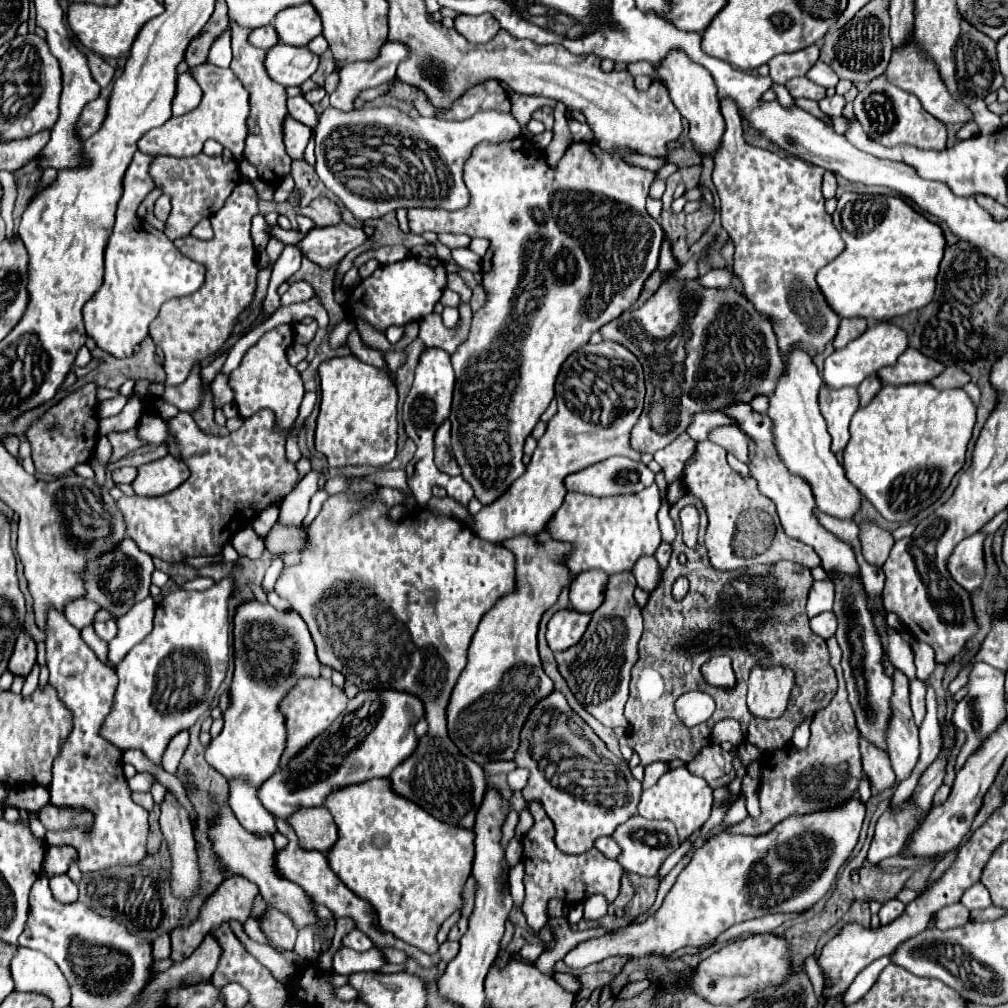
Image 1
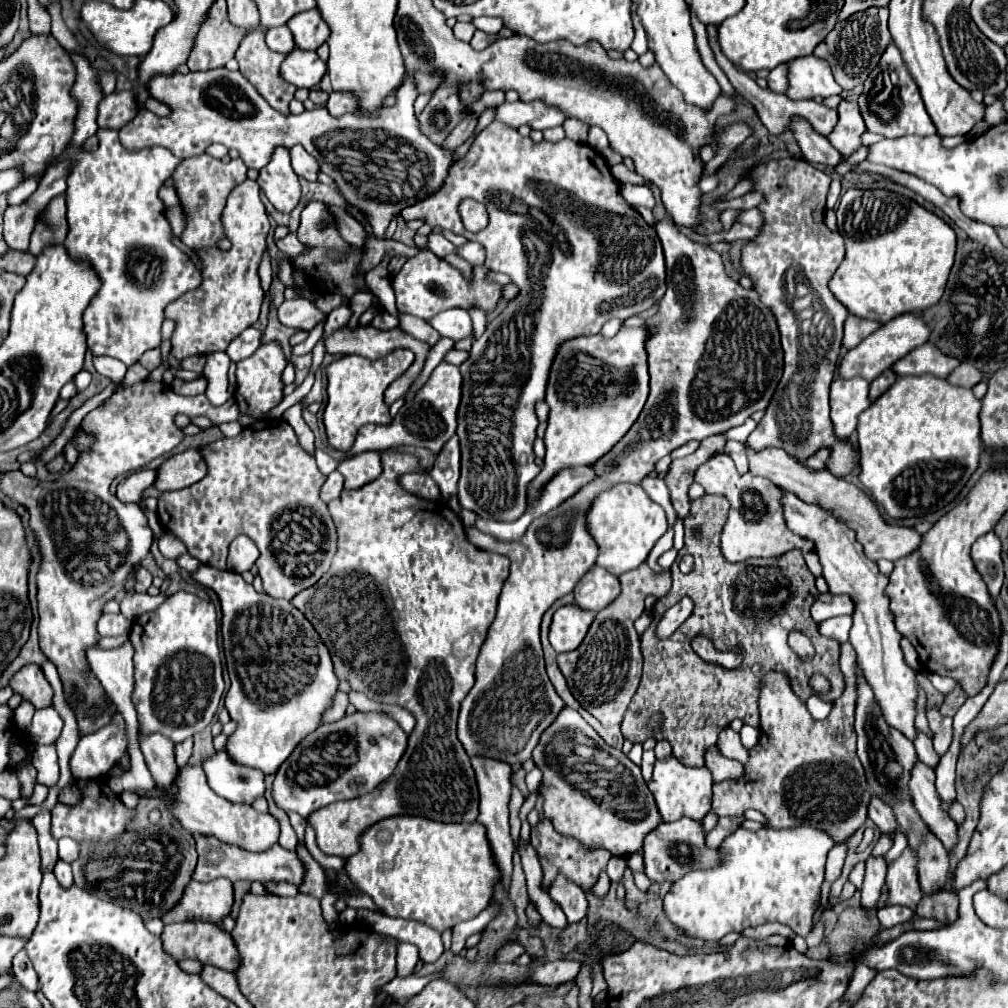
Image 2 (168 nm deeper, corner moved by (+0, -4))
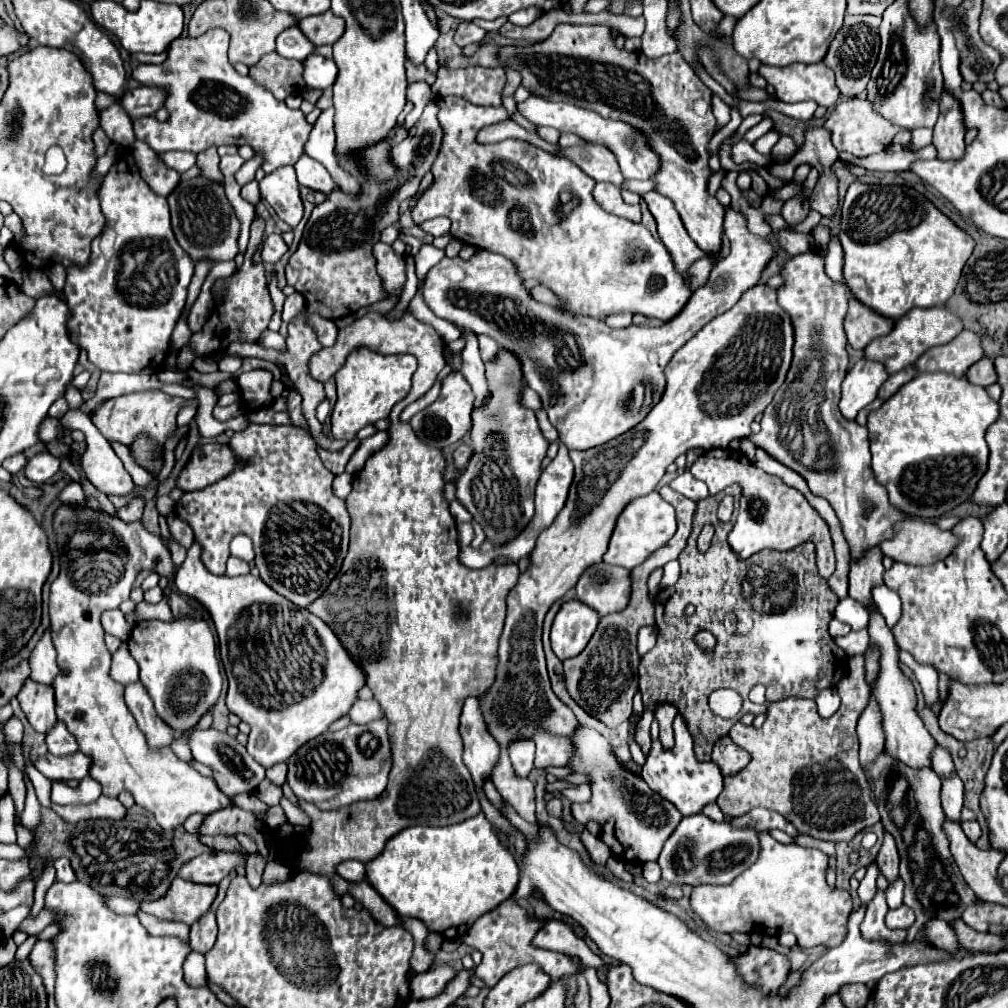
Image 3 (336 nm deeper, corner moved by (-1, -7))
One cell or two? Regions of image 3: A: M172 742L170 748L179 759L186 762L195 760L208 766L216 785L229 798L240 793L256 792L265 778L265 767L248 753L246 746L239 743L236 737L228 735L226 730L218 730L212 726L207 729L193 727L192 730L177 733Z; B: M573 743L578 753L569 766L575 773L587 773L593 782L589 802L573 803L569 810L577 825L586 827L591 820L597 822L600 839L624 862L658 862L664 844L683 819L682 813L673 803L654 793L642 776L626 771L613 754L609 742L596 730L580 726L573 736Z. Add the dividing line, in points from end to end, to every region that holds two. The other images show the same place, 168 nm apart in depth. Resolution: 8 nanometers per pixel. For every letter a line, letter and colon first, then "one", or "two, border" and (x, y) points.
A: two, border (177, 734), (185, 738), (194, 759)
B: one

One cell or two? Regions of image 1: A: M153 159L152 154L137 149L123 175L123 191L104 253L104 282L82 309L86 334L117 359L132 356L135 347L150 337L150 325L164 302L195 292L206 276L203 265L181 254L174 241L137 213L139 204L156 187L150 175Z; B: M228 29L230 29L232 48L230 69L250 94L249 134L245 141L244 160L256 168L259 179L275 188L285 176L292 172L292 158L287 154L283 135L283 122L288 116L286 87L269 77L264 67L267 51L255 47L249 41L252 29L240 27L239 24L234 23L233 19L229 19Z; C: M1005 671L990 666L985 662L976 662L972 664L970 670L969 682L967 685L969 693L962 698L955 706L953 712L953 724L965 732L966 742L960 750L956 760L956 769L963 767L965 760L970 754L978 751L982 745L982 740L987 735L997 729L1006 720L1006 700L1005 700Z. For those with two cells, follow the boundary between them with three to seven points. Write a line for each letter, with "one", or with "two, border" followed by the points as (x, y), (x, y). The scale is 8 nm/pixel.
A: one
B: one
C: one

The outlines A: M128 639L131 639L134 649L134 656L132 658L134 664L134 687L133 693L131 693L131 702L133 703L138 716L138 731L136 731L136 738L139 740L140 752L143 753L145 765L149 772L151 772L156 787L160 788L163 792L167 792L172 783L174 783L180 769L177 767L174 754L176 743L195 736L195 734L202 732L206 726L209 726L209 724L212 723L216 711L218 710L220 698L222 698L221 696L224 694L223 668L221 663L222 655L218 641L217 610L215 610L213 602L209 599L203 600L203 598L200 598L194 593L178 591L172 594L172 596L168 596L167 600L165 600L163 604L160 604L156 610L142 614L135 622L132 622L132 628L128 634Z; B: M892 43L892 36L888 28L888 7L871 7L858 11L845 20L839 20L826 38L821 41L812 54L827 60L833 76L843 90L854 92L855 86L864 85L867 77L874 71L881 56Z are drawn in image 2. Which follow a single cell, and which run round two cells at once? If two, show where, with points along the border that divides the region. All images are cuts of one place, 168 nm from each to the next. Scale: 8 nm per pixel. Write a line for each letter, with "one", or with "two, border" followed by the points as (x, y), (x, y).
A: two, border (139, 740), (143, 736), (162, 734), (175, 743)
B: one

